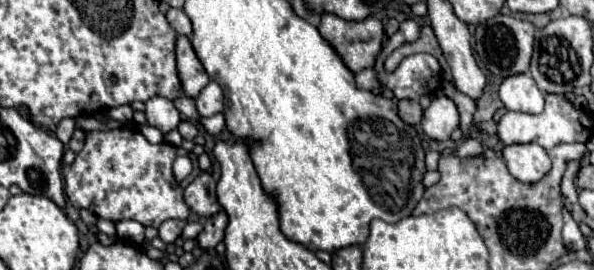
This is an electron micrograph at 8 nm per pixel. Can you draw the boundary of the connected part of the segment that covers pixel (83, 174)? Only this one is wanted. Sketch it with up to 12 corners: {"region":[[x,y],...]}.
{"region":[[89,131],[63,165],[75,207],[113,223],[187,221],[177,147]]}

